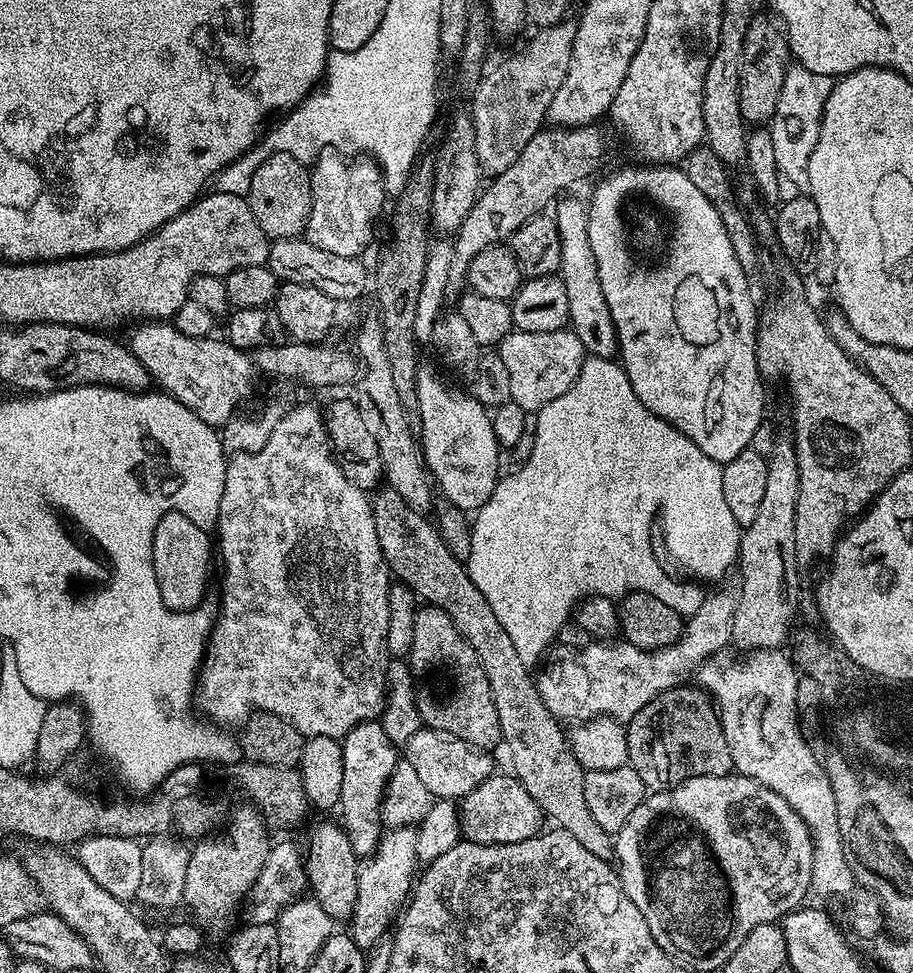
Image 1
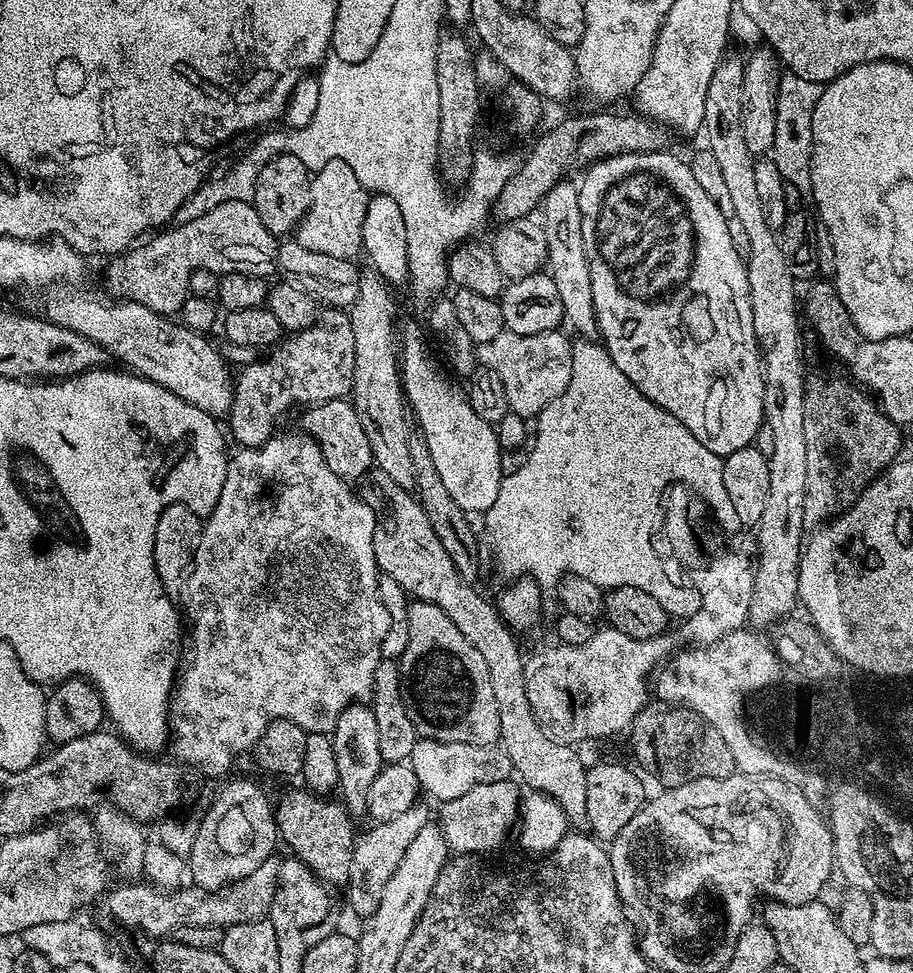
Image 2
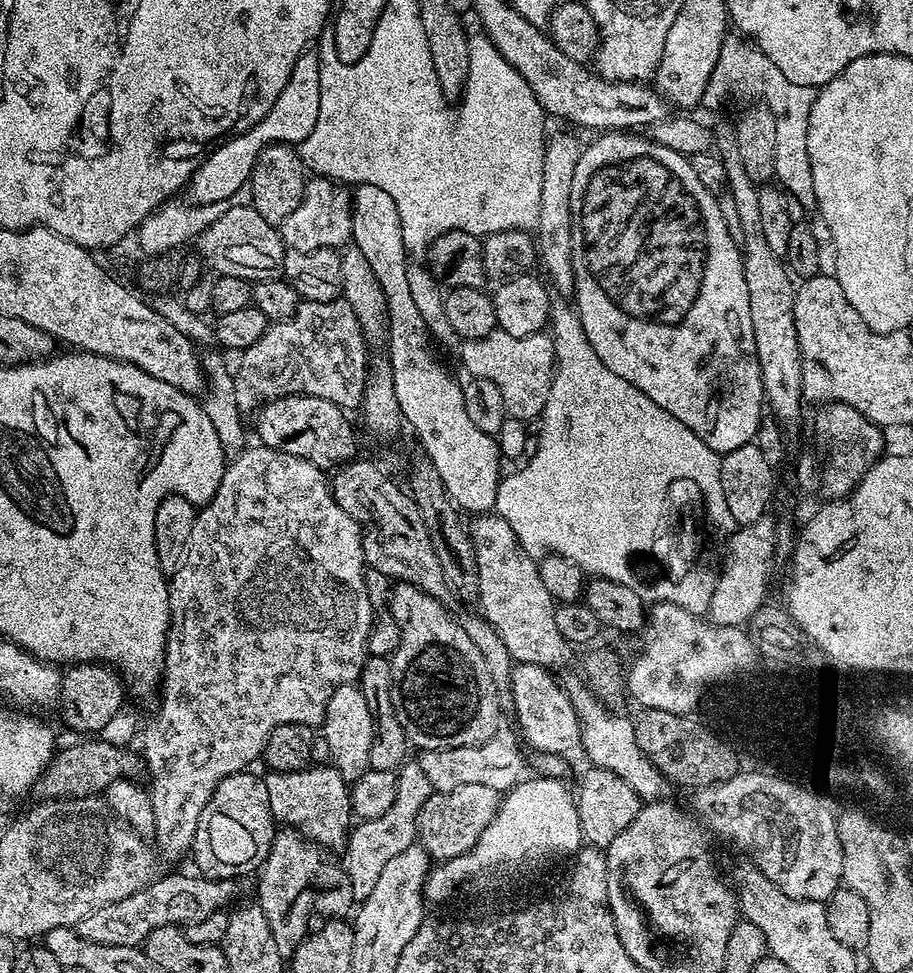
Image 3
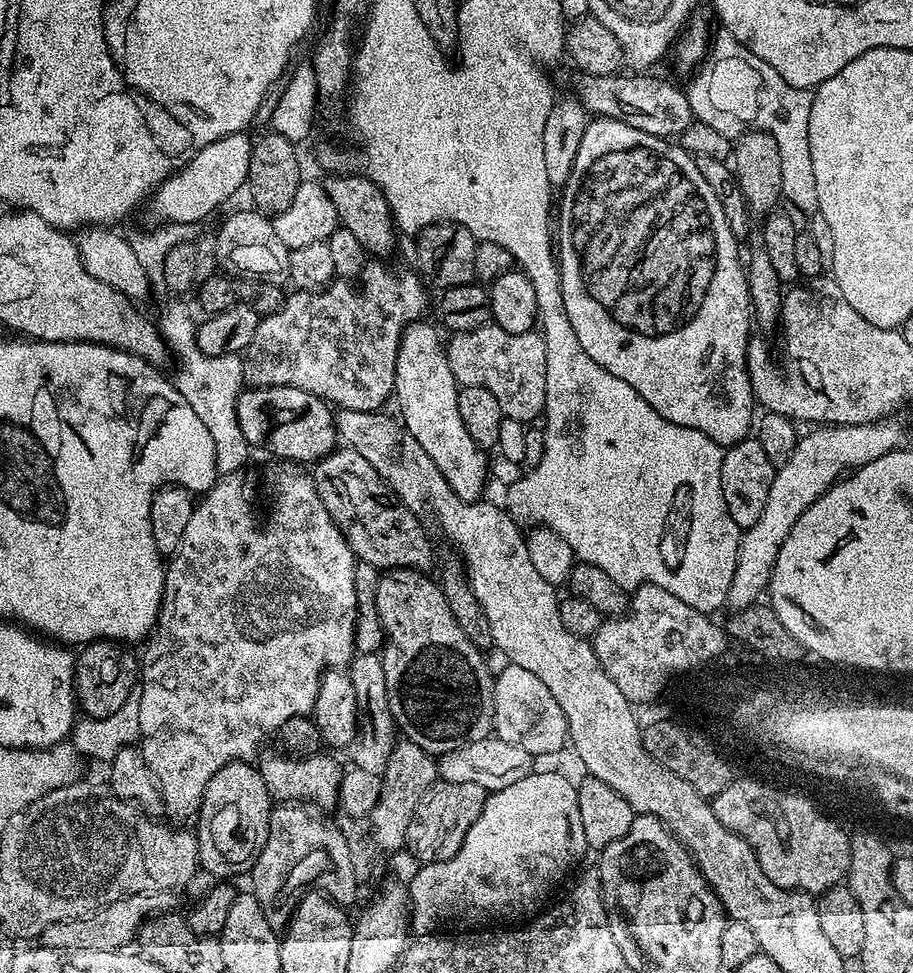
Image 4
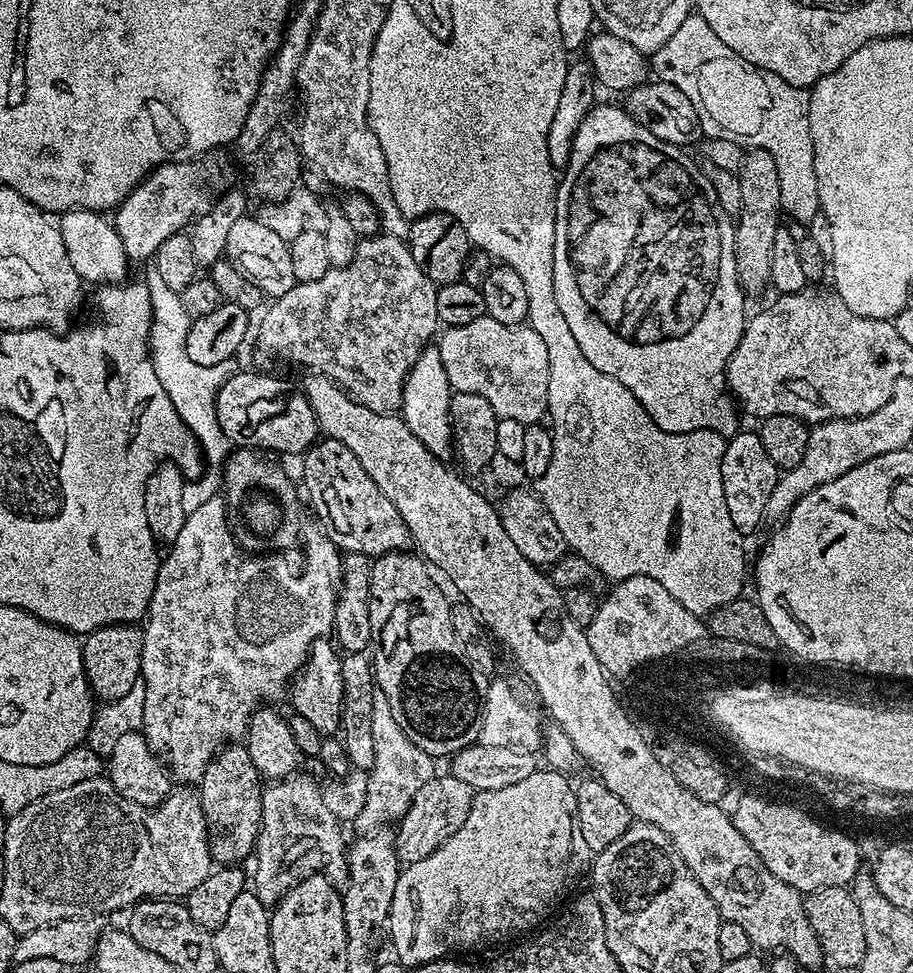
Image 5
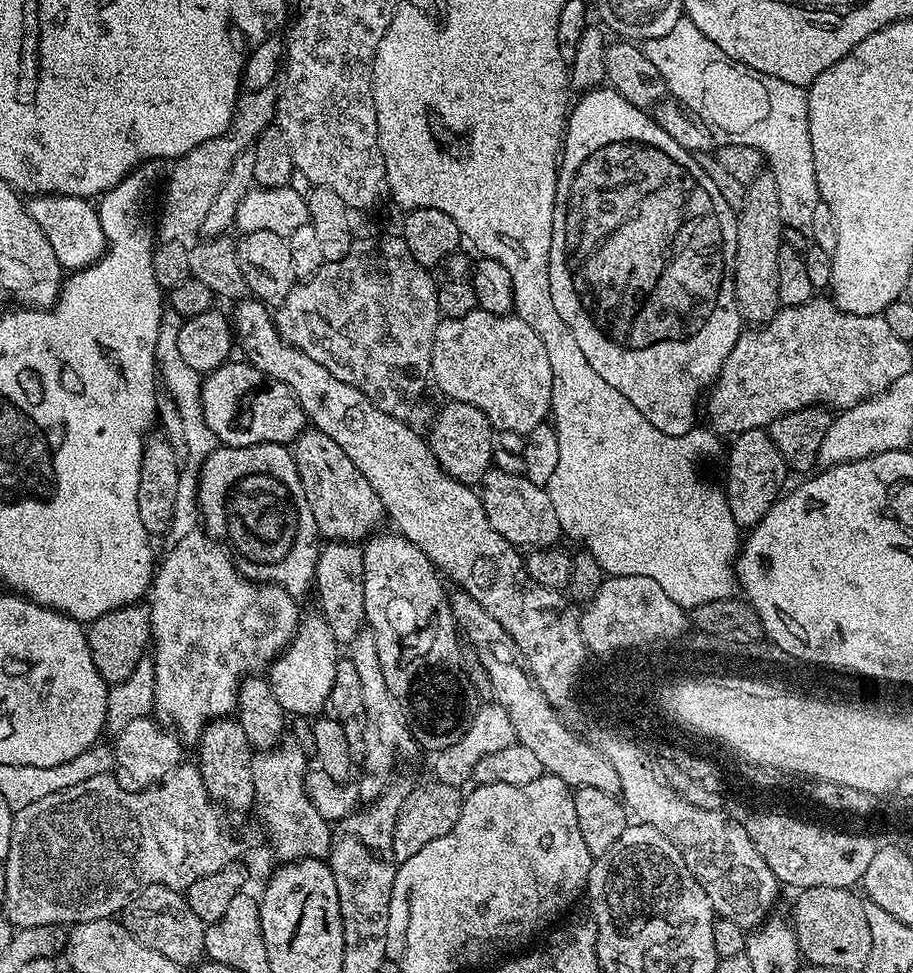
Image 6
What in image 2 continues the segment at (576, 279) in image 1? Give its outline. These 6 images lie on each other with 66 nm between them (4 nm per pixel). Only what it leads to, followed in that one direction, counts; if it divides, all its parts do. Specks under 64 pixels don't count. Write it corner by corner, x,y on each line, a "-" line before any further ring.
568,178
560,179
544,195
542,223
548,247
546,271
552,277
554,286
558,286
567,327
572,327
577,337
592,338
597,335
597,331
594,298
590,294
590,266
582,242
582,210
578,210
578,187
570,181

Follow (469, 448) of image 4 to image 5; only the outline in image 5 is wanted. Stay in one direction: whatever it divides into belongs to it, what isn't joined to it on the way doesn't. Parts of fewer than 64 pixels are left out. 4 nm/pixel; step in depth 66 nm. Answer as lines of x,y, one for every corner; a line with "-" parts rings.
429,344
407,374
400,417
410,432
426,446
426,450
441,458
448,458
448,455
451,457
454,452
452,422
449,418
451,393
440,349
437,345

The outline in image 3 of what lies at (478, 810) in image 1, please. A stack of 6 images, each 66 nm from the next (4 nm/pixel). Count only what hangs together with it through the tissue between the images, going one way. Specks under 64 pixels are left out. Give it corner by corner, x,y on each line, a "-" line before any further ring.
458,786
449,792
433,791
422,806
418,825
418,840
433,861
443,862
465,856
478,842
482,830
490,826
494,814
500,808
502,796
490,786

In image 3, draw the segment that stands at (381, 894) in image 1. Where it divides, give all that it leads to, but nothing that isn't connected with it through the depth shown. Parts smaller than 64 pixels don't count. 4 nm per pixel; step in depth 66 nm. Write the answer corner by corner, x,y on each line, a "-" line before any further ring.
405,763
399,769
396,777
396,793
390,810
386,810
386,814
382,814
378,818
359,821
349,831
348,843
342,849
342,855
344,855
342,863
350,878
353,897
357,901
363,902
370,894
370,890
374,890
374,885
378,883
382,869
390,863
390,858
394,858
394,854
402,854
402,850
417,843
420,811
422,806
426,806
433,791
434,789
430,786
430,778
426,778
426,774
422,774
419,763

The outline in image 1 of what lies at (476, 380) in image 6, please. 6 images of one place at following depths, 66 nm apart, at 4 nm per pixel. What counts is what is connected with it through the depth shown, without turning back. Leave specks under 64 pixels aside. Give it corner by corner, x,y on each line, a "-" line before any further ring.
559,328
553,332
513,332
498,346
502,362
506,364
506,374
510,374
510,400
526,414
539,412
546,402
554,402
554,398
562,398
570,386
574,386
574,378
578,378
578,370
582,370
582,362
586,353
582,342
570,330

